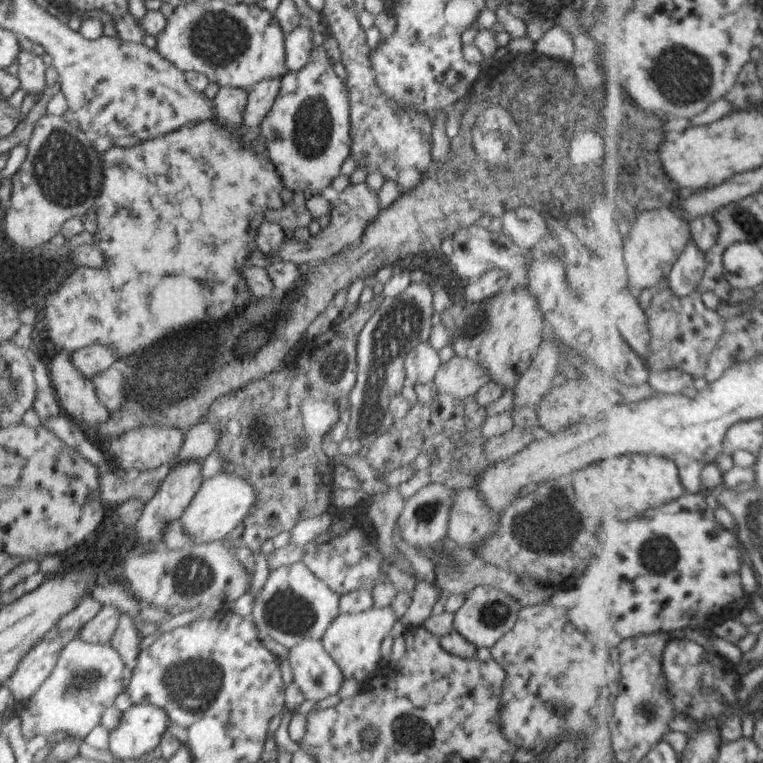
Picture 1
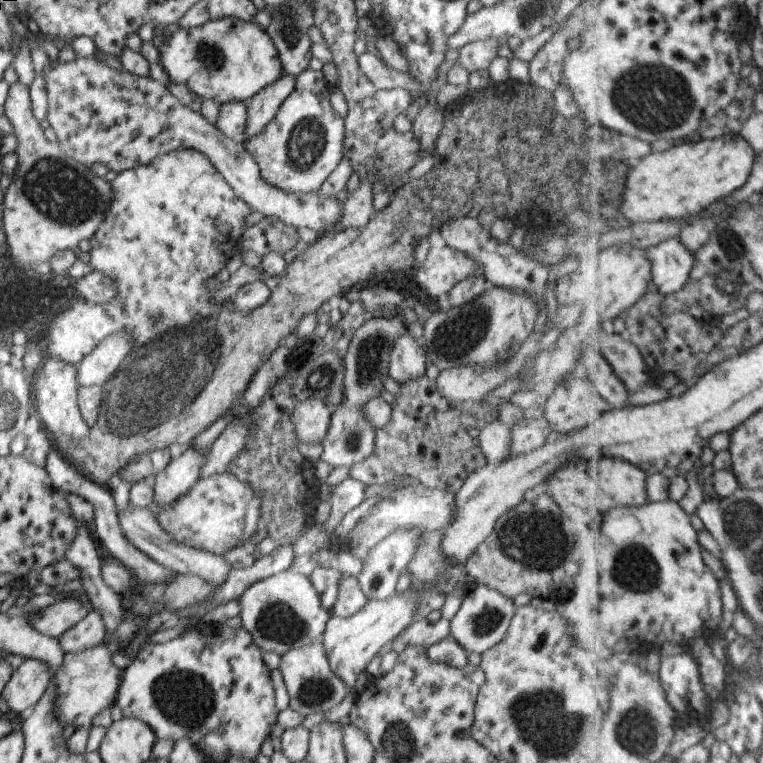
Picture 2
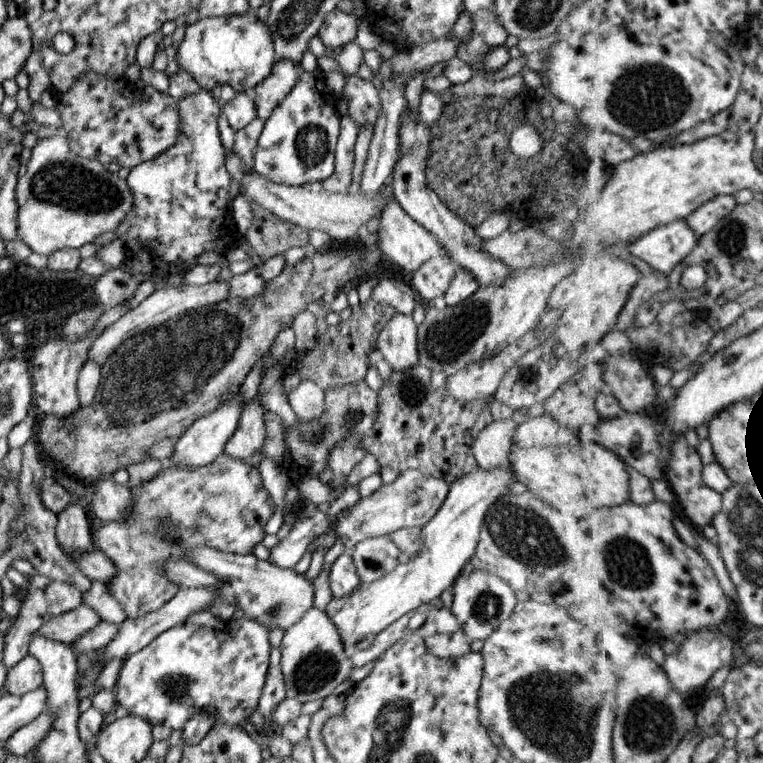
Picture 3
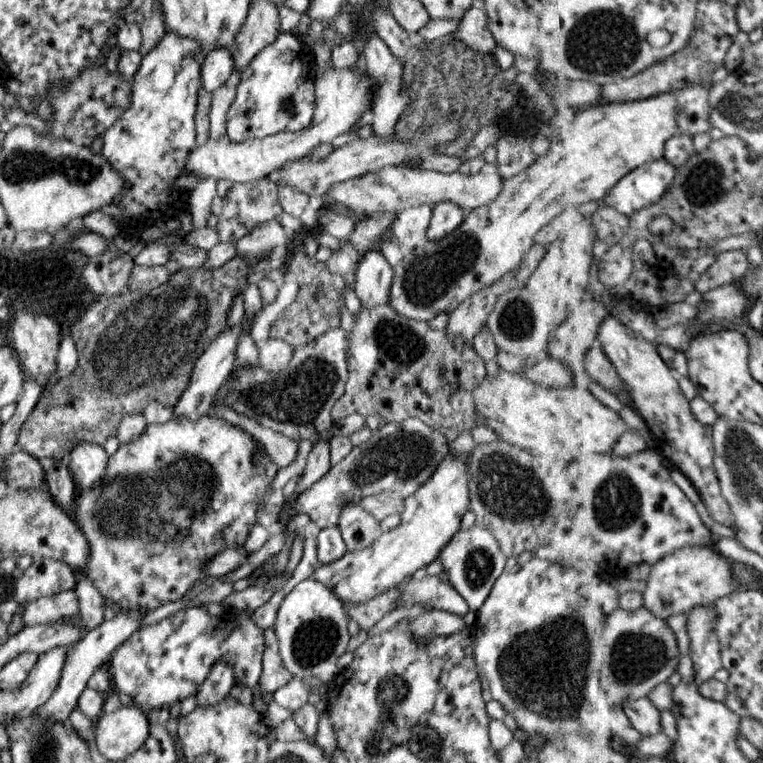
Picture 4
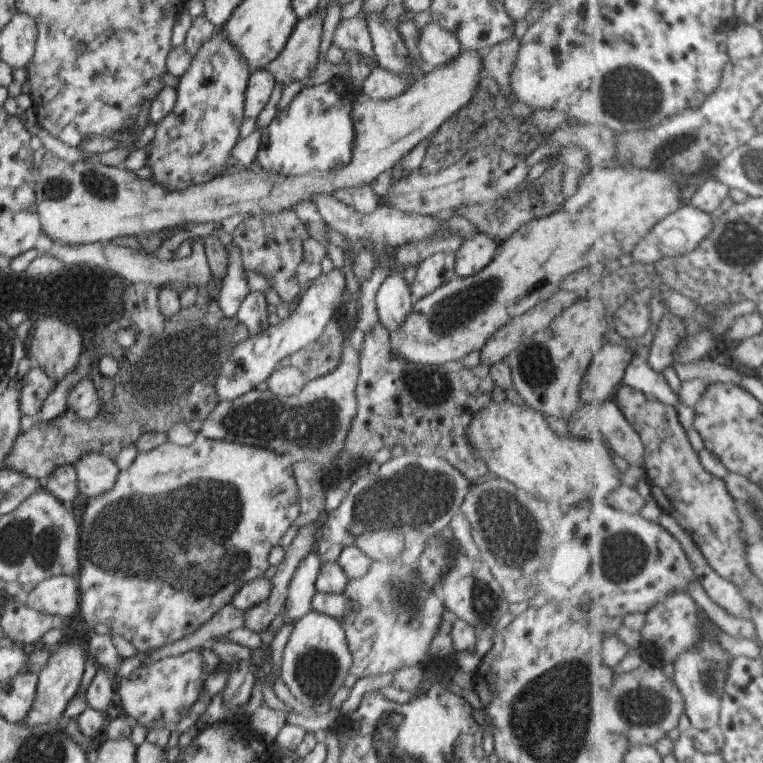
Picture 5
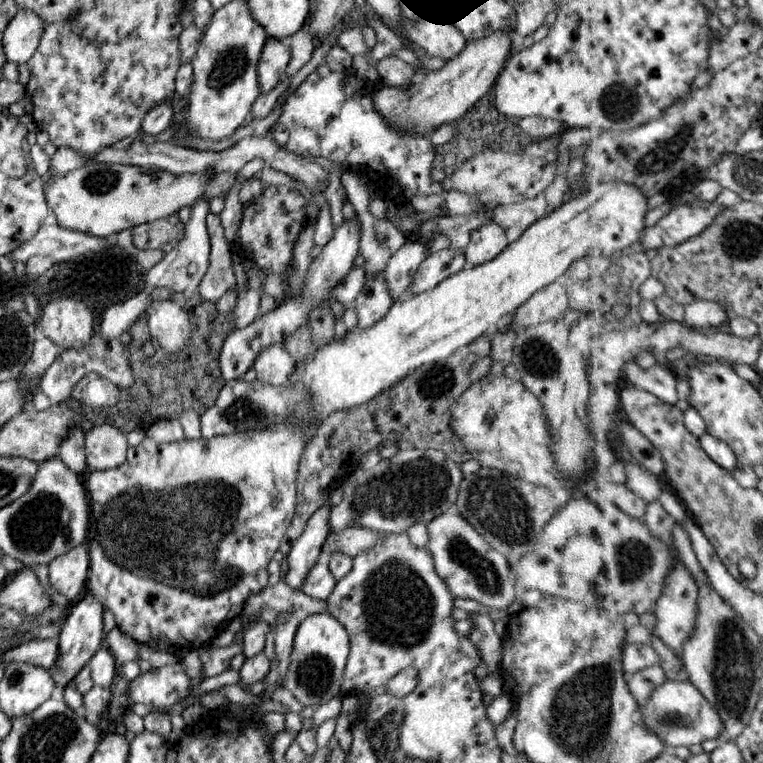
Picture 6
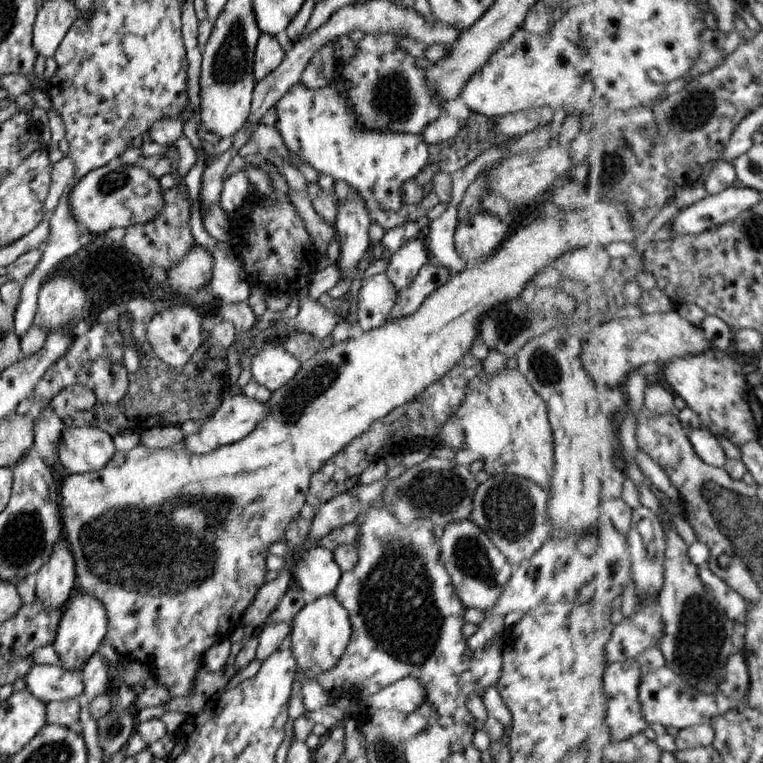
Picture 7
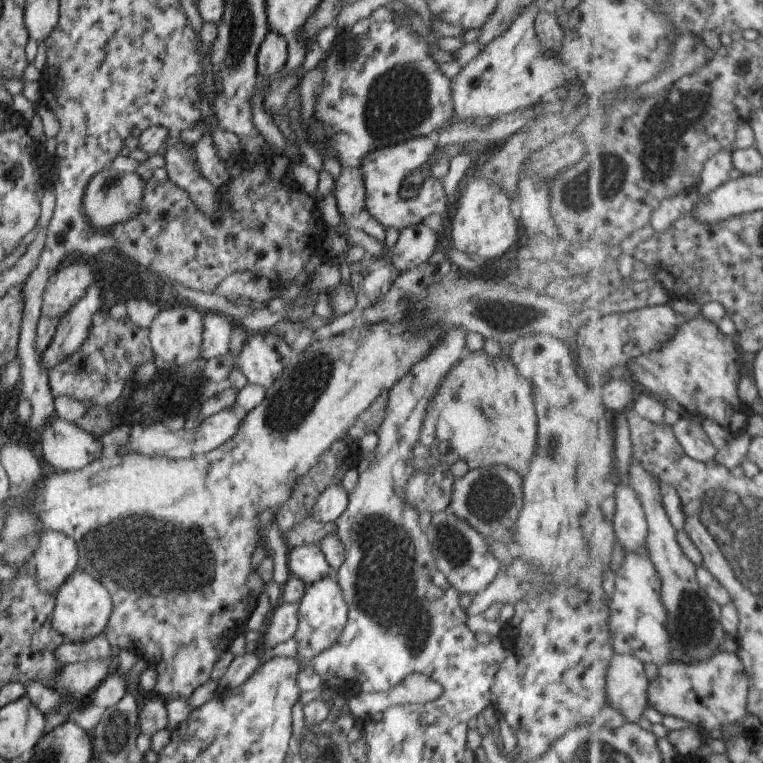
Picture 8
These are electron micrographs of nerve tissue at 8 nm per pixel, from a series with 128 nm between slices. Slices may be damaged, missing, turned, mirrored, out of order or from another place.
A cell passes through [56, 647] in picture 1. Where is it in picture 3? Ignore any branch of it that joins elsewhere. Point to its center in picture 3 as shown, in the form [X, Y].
[28, 675]

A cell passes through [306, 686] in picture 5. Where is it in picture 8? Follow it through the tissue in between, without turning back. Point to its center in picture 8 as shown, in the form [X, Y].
[323, 612]

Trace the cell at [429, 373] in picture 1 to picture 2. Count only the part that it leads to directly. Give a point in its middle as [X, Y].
[408, 362]

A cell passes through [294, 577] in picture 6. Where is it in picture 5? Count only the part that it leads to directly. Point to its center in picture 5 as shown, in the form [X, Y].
[299, 601]

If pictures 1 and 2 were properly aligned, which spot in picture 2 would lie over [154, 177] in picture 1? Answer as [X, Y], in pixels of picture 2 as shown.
[141, 201]

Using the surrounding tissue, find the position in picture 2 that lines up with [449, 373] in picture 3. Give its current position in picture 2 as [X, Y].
[454, 367]

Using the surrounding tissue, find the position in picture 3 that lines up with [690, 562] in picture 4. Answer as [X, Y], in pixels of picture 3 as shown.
[704, 625]

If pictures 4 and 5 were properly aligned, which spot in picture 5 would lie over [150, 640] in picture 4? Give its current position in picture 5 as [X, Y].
[152, 668]

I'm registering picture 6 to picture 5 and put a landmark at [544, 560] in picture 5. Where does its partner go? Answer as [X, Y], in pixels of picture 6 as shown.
[553, 553]

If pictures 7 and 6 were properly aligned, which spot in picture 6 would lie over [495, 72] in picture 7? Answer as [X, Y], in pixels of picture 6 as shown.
[502, 79]

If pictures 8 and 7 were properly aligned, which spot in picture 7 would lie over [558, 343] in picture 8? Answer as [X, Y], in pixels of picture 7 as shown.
[560, 345]

